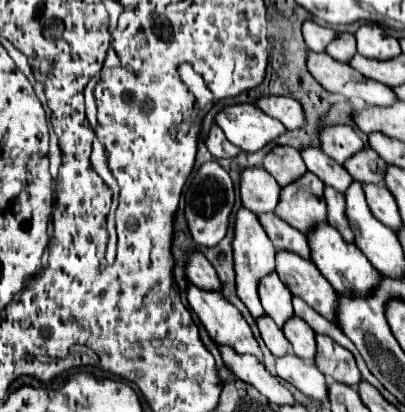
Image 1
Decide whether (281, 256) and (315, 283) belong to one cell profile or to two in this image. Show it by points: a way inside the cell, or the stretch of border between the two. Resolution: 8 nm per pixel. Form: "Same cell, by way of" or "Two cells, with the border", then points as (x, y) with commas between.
Same cell, by way of (306, 275)

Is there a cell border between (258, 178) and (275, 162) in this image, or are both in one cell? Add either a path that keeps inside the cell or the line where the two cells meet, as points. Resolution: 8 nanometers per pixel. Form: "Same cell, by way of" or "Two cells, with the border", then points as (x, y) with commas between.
Two cells, with the border (263, 168), (276, 179), (278, 185), (282, 188)

